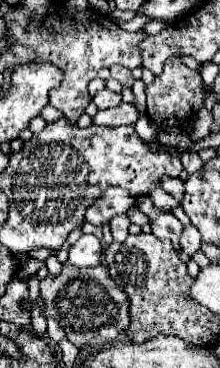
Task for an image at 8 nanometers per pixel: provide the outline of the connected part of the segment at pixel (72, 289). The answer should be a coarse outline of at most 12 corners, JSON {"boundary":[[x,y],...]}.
{"boundary":[[105,265],[41,279],[43,315],[79,349],[127,331]]}

